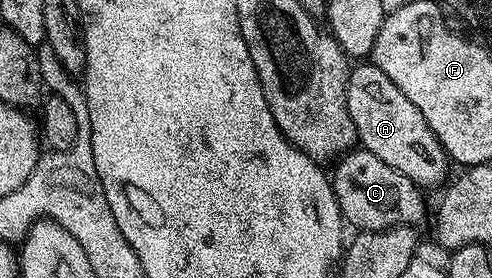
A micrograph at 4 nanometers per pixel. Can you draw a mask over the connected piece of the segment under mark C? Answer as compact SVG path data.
M353 148L347 154L342 154L335 159L332 168L333 170L330 170L332 191L338 200L338 208L344 216L344 221L349 227L357 226L355 229L360 232L389 230L392 226L415 227L416 222L423 220L424 198L420 195L423 194L421 187L417 186L415 182L411 182L406 176L402 176L402 172L390 168L390 164L382 164L382 160L378 160L378 156L374 156L374 152L363 148Z

